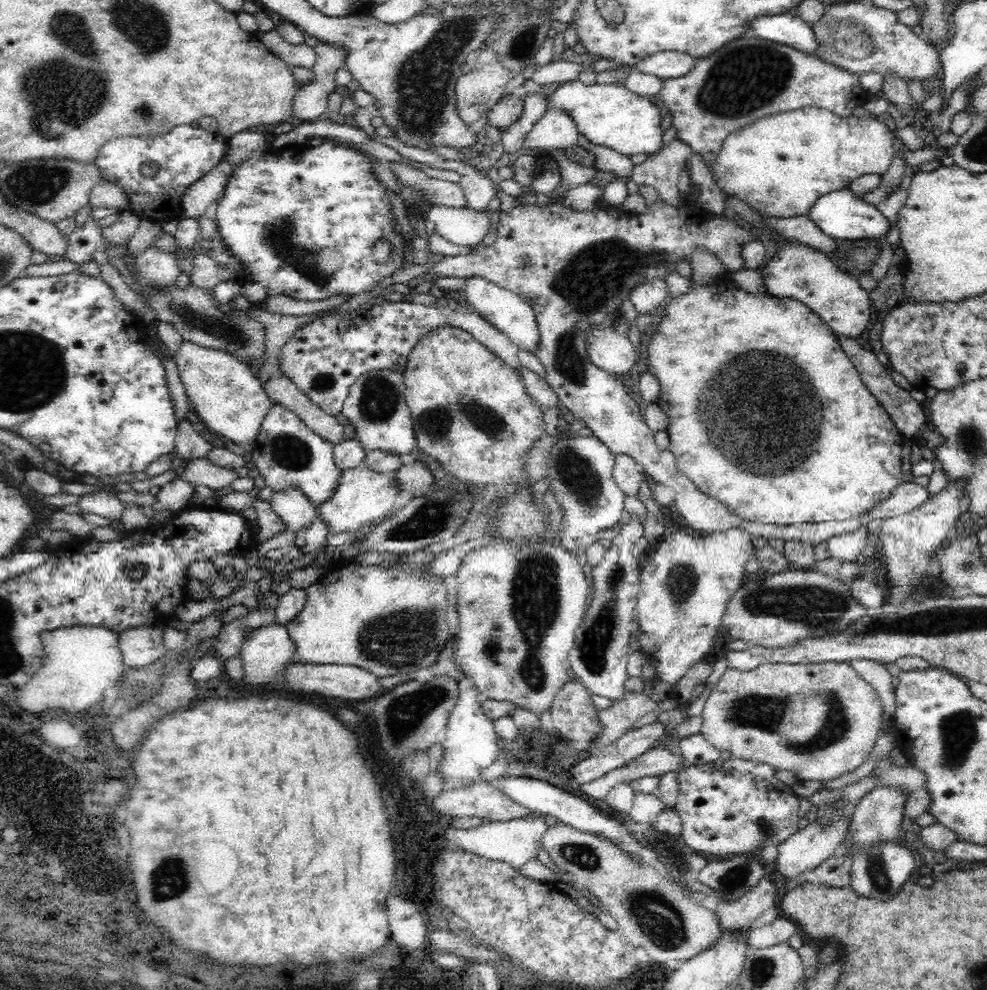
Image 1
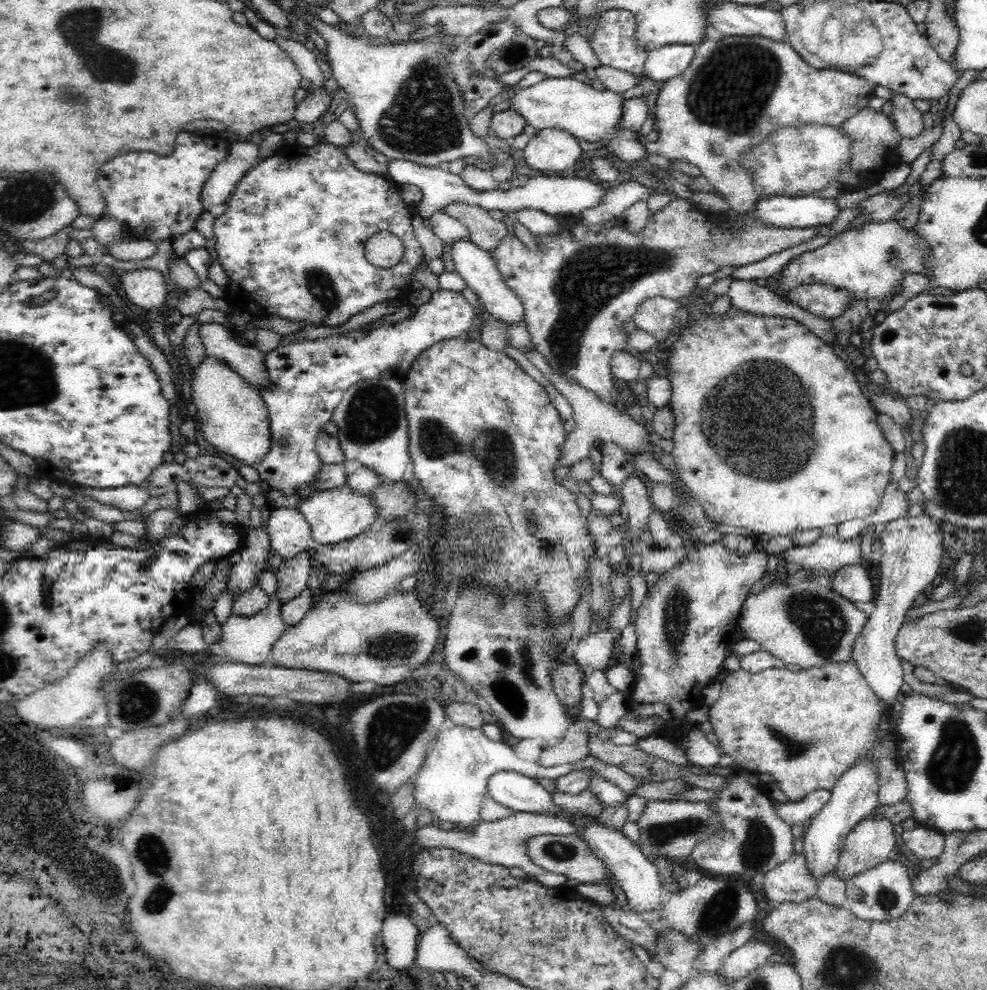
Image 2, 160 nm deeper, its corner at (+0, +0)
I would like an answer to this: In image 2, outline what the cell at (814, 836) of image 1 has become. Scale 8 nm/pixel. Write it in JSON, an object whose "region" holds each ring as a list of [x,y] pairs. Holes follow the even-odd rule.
{"region":[[[795,853],[786,862],[769,870],[763,876],[763,882],[766,901],[772,909],[782,904],[800,906],[806,900],[815,898],[818,889],[817,882],[806,867],[804,855]]]}

